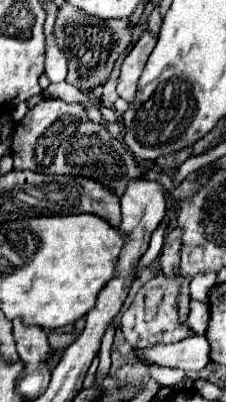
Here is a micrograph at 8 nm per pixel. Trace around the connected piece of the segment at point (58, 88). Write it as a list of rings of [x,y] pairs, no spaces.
[[[66,81],[50,84],[48,88],[43,91],[43,95],[45,97],[56,97],[68,103],[90,103],[95,105],[97,108],[101,106],[100,99],[90,99],[87,93],[78,90],[76,87],[68,84]]]

